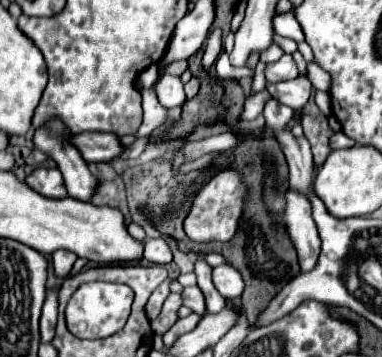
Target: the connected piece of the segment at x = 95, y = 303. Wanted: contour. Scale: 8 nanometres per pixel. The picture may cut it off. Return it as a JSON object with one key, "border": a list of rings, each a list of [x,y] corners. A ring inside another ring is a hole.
{"border":[[[83,283],[67,303],[67,329],[79,339],[105,339],[117,333],[131,311],[133,303],[133,289],[127,285],[113,285],[113,283]]]}

